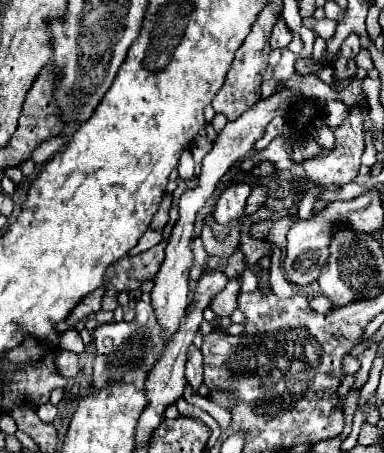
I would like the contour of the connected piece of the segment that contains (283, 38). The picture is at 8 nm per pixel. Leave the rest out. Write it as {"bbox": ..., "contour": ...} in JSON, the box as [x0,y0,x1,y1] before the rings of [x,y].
{"bbox":[269,20,293,50],"contour":[[[279,20],[279,22],[275,24],[275,28],[273,28],[273,34],[271,34],[269,44],[271,44],[273,50],[275,50],[275,48],[285,48],[285,46],[291,42],[291,38],[293,38],[293,36],[291,36],[285,20]]]}

